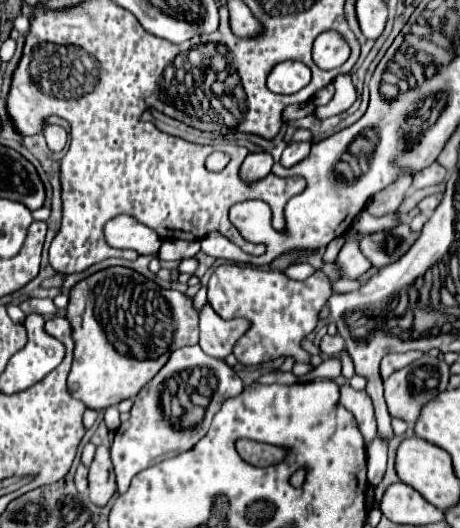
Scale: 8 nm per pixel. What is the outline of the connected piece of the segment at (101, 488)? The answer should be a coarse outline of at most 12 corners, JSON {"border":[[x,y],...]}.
{"border":[[108,447],[90,465],[90,501],[104,507],[116,493]]}

